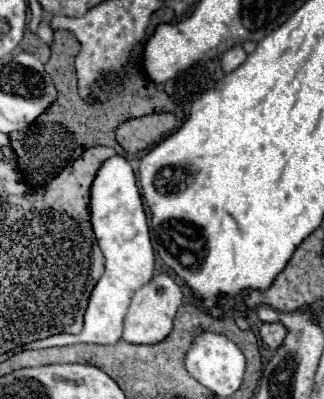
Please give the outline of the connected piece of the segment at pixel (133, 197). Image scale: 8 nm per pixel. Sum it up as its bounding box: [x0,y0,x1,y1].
[22,156,155,349]

